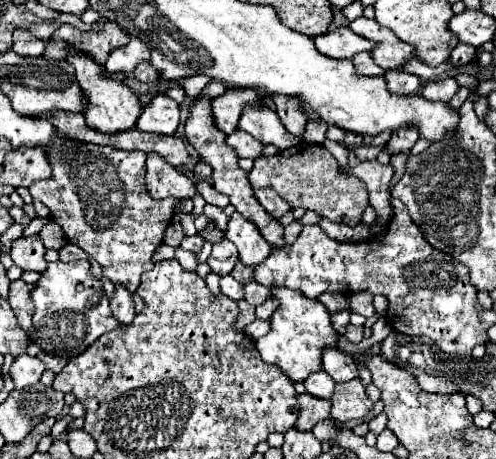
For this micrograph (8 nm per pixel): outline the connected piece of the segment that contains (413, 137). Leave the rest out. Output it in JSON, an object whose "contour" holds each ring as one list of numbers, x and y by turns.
{"contour":[[402,128,402,130,398,130,398,134,392,134,392,138,384,146,384,150,388,150,390,156,394,156,398,152,410,150,416,144,416,140,418,140,418,132,414,128]]}

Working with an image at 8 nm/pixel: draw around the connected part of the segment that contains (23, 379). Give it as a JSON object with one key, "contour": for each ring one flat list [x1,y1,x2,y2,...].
{"contour":[[22,354,22,356,14,358,12,368,10,368,10,376,12,376,14,388,22,390,24,386,36,384,44,370,46,370,46,366,38,358,32,358,28,354]]}

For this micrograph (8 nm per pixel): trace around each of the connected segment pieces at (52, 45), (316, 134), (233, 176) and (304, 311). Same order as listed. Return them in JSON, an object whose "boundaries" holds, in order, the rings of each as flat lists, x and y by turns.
{"boundaries":[[[96,22,94,30,82,32,70,24,62,24,46,46,46,58,52,60,64,60,66,56,66,42,74,48,94,56,100,64,104,64,110,56,110,52,118,46,124,46,130,42,130,36,116,24,116,22]],[[310,122,306,128,306,142,314,142,314,144,322,144,326,140,326,124,322,122]],[[204,98,200,102,196,102,192,106,190,118,186,122,186,140,196,148,196,152,200,154,200,158,212,166,212,186,226,194,230,198,230,204,248,220,252,220,260,230,262,236,268,240,270,246,274,248,282,248,282,224,274,218,270,218,270,214,266,214,266,210,262,210,262,206,258,206,258,200,254,198,254,190,248,182,248,174,238,166,238,154,234,154,234,148,230,148,226,144,226,134,222,134,214,122,212,122,212,112,210,112,210,98]],[[284,286,270,288,272,298,280,302,270,318,270,332,256,340,256,348,264,362,278,366,292,382,304,382,310,372,322,368,322,350,326,346,336,346,338,334,332,328,330,312,320,300,306,298]]]}

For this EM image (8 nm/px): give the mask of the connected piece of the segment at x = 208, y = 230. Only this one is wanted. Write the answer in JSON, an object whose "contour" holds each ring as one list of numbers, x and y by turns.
{"contour":[[214,222,214,226,206,226,202,232,200,232,200,236,206,240,206,242,210,242,210,244,214,244,214,242,218,242,218,240,222,240,222,228]]}

